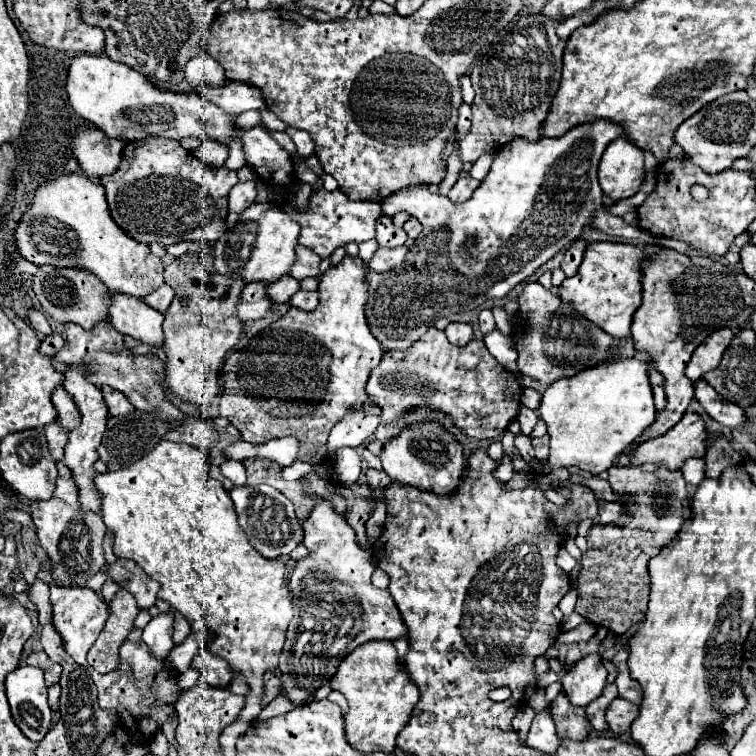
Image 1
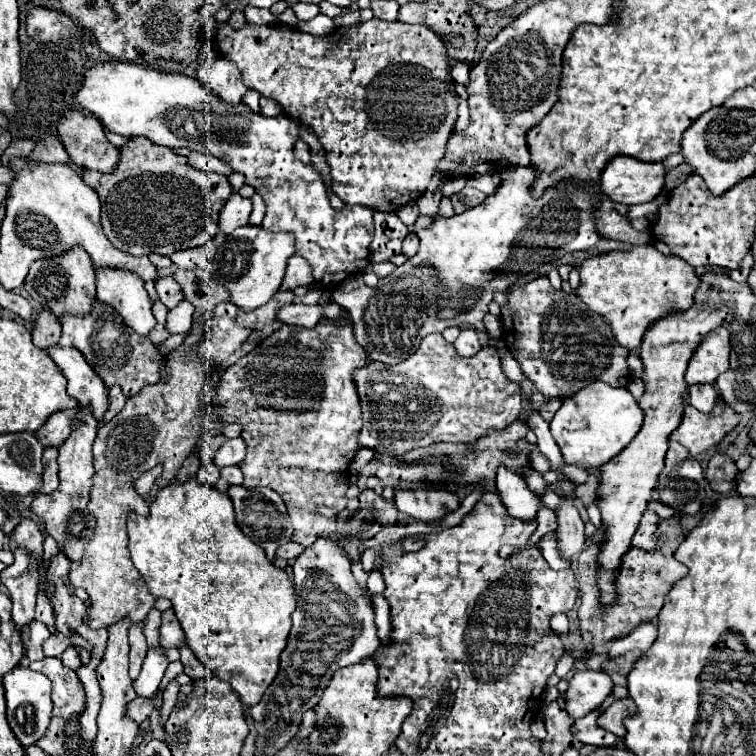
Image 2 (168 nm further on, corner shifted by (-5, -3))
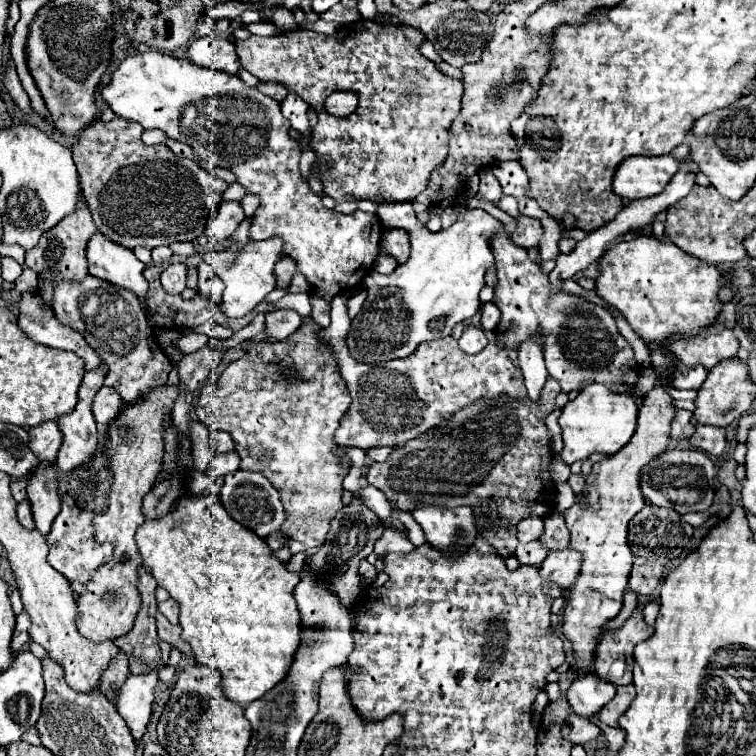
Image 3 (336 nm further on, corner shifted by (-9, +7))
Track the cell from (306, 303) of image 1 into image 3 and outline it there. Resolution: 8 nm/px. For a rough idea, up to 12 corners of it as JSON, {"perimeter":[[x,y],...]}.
{"perimeter":[[293,309],[267,313],[271,341],[291,335],[305,317]]}

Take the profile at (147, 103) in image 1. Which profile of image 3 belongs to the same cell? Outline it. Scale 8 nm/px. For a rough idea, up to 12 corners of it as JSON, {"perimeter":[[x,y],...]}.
{"perimeter":[[159,51],[121,61],[117,117],[261,197],[249,237],[327,301],[361,285],[377,215],[327,209],[281,105]]}

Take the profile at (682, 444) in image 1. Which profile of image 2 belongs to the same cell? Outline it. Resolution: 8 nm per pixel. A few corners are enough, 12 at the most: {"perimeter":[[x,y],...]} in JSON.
{"perimeter":[[725,401],[709,413],[685,405],[671,433],[691,455],[717,445],[739,425]]}

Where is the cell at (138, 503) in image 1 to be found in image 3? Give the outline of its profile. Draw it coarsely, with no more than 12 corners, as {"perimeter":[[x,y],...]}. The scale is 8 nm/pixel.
{"perimeter":[[185,495],[135,539],[195,661],[249,705],[299,647],[301,575]]}

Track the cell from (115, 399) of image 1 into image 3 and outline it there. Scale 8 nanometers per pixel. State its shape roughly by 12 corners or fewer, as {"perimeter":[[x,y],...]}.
{"perimeter":[[103,387],[93,399],[99,427],[109,425],[123,407],[115,389]]}

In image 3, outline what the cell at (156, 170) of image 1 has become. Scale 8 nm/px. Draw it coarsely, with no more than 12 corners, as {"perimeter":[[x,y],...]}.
{"perimeter":[[93,123],[73,161],[127,249],[195,241],[227,183],[139,123]]}

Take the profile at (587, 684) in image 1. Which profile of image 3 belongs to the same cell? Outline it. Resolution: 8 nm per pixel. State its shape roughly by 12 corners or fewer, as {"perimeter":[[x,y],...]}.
{"perimeter":[[589,671],[567,691],[573,713],[593,717],[617,687]]}

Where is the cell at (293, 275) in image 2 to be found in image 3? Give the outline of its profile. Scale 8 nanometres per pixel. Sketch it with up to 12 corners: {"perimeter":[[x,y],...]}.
{"perimeter":[[291,257],[275,265],[277,287],[287,289],[297,271]]}

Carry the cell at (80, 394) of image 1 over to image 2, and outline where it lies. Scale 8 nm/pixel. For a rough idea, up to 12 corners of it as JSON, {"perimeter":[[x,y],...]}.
{"perimeter":[[47,347],[67,377],[67,393],[105,415],[103,379],[75,347]]}

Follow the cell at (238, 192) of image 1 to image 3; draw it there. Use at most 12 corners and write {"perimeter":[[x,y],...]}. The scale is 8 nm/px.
{"perimeter":[[223,201],[207,225],[213,241],[229,239],[245,219],[241,201]]}

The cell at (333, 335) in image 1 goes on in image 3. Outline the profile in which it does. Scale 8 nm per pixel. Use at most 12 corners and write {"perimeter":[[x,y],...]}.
{"perimeter":[[319,331],[255,343],[199,421],[283,489],[291,553],[323,545],[351,397]]}

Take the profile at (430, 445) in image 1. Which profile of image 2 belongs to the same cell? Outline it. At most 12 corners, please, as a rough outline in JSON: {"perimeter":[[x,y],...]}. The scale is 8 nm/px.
{"perimeter":[[395,491],[401,513],[421,523],[459,509],[449,491]]}

